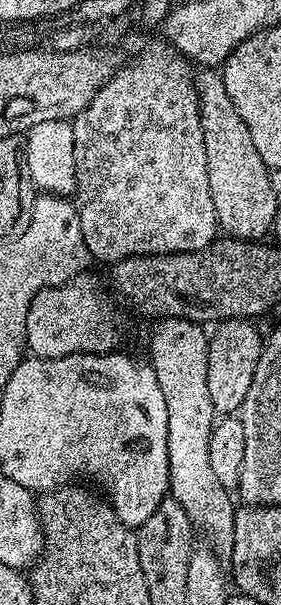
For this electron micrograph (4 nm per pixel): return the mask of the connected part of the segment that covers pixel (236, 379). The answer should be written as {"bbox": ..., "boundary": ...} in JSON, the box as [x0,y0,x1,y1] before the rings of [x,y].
{"bbox":[206,317,264,414],"boundary":[[[229,317],[213,328],[216,330],[211,330],[208,338],[206,387],[210,387],[210,403],[216,408],[217,414],[235,414],[246,399],[246,391],[250,391],[258,359],[264,350],[262,333],[260,337],[259,331],[252,325],[255,324],[243,317]]]}

